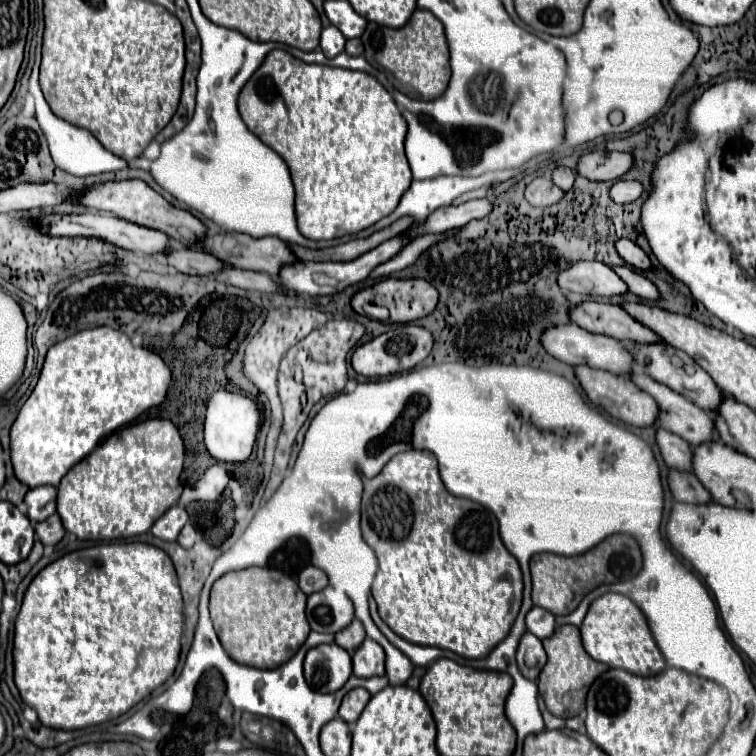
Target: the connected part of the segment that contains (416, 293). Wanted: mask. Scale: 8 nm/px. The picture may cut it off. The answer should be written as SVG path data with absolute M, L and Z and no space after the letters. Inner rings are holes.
M388 278L372 288L360 290L352 298L352 308L358 314L364 314L364 304L378 304L390 310L390 320L396 324L412 322L434 312L438 304L438 290L420 278L414 280L396 280Z

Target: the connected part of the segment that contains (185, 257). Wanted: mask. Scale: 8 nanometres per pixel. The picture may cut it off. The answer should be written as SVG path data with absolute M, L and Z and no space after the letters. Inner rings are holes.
M172 240L172 252L168 252L168 264L184 274L198 274L198 276L216 276L222 272L226 264L202 250L188 250L180 242Z

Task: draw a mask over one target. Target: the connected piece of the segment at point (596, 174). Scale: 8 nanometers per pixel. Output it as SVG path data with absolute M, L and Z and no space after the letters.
M590 152L580 158L578 172L588 180L616 180L634 166L634 156L624 152Z

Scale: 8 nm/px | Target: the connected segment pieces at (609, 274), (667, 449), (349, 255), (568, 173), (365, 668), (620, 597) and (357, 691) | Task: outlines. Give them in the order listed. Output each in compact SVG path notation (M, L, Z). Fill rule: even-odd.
M576 262L572 268L560 272L558 284L562 290L590 294L590 296L624 296L628 292L626 282L602 262Z
M660 428L656 432L656 442L660 446L660 452L662 452L664 462L668 464L668 468L680 470L680 472L692 472L694 450L686 440L682 440L680 436Z
M404 216L400 220L396 220L392 226L374 232L368 238L362 240L350 240L346 244L338 244L332 248L324 248L324 250L310 250L310 248L302 248L302 246L292 246L296 248L296 256L300 256L300 260L308 260L308 262L326 262L326 260L334 260L334 262L346 262L346 260L354 260L358 256L362 256L364 252L376 248L378 244L398 236L400 232L404 232L406 228L410 228L414 222L412 216Z
M558 166L558 168L552 172L552 180L554 180L556 186L560 186L560 188L566 192L566 190L572 188L572 184L574 184L574 180L576 180L576 174L574 174L572 170L564 168L564 166Z
M366 638L362 646L352 656L354 662L354 676L358 678L372 678L372 676L384 676L384 662L386 654L384 648L374 642L372 638Z
M604 594L596 598L580 630L582 644L588 654L598 662L608 664L610 668L622 668L638 676L656 676L666 668L666 660L654 642L646 616L624 594Z
M354 688L354 690L350 690L346 696L344 696L344 700L342 700L342 704L340 704L340 718L344 720L344 722L348 722L348 724L354 724L358 718L360 718L360 714L362 714L362 710L364 710L364 706L368 704L368 700L370 700L370 692L368 690L364 690L364 688Z

